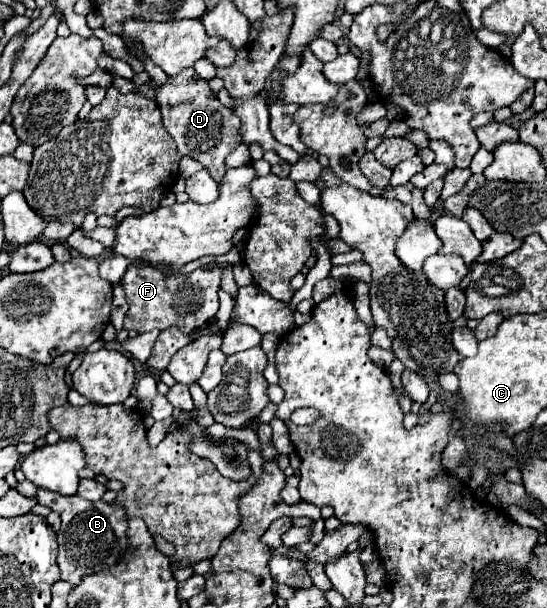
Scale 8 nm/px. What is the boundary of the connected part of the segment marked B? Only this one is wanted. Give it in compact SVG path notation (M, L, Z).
M37 489L35 499L49 507L51 511L59 513L61 529L57 533L59 539L59 569L61 579L73 585L79 585L83 575L97 573L103 567L109 567L121 559L121 553L127 547L127 519L125 511L117 503L103 503L103 501L87 501L79 495L59 497L59 493L47 493L47 489Z

